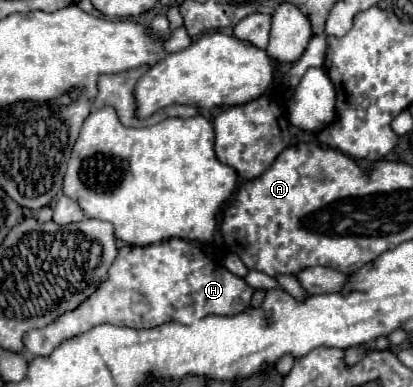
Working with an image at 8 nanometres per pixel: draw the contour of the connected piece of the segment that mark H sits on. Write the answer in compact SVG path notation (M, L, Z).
M171 238L151 246L123 246L115 264L109 268L109 278L89 300L63 314L57 322L27 332L23 342L33 356L49 356L65 340L81 336L99 324L127 326L135 330L149 330L167 322L193 324L195 320L213 314L235 316L249 306L251 296L253 288L245 278L215 264L193 242Z

